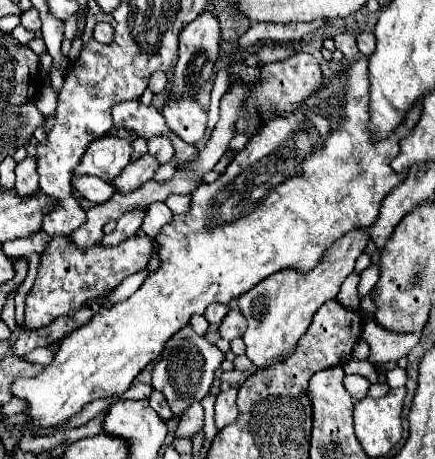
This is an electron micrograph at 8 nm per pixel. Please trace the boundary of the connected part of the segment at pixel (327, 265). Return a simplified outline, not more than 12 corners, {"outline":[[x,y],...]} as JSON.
{"outline":[[368,233],[338,239],[306,275],[280,271],[238,299],[258,371],[294,353],[336,299]]}

